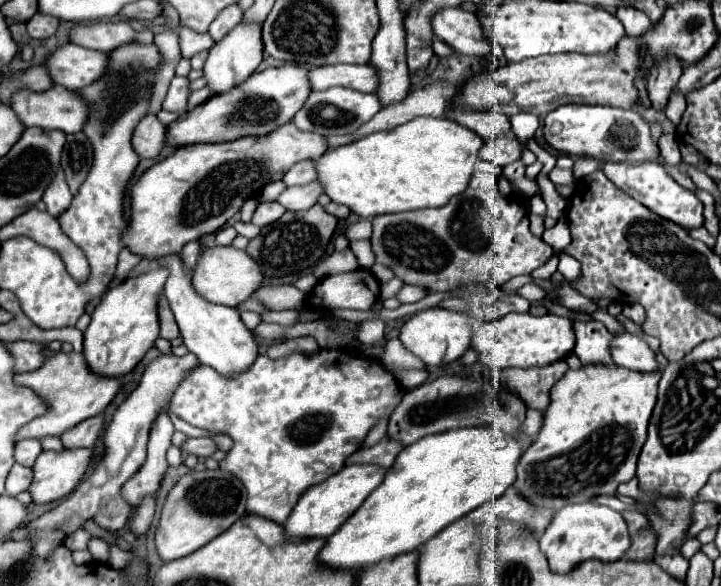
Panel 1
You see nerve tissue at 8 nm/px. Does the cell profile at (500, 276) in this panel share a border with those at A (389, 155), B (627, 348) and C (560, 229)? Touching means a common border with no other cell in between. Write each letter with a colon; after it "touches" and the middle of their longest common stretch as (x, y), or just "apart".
A: touches (425, 207)
B: apart
C: touches (547, 243)

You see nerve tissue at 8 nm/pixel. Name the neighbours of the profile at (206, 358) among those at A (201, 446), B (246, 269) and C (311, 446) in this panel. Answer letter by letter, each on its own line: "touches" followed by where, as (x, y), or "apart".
A: apart
B: touches (205, 298)
C: touches (227, 376)

